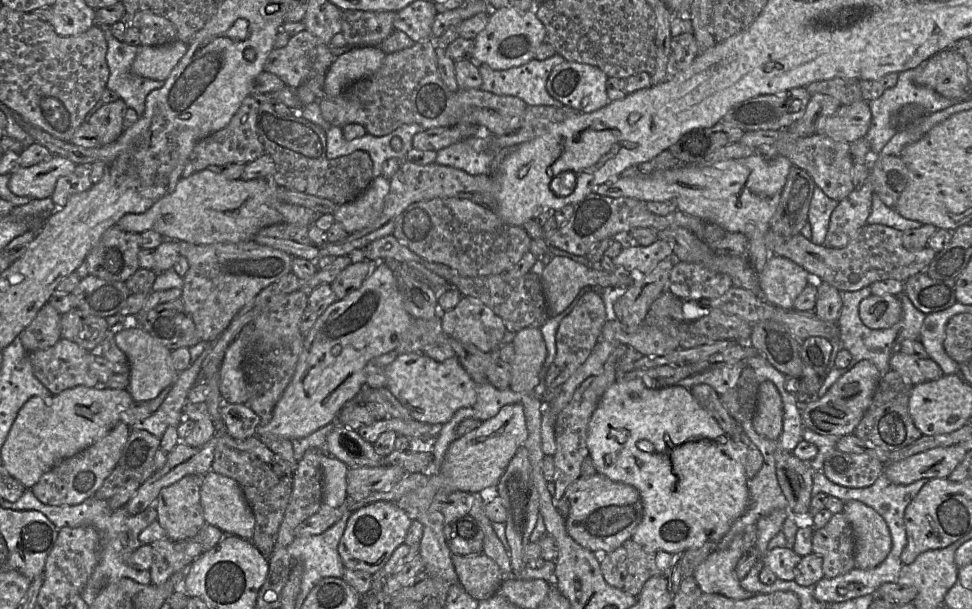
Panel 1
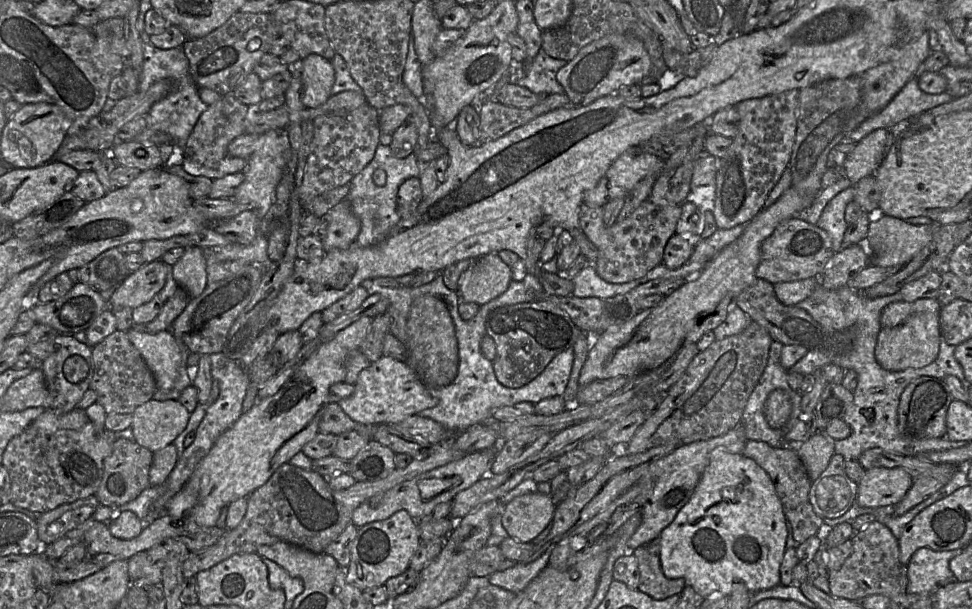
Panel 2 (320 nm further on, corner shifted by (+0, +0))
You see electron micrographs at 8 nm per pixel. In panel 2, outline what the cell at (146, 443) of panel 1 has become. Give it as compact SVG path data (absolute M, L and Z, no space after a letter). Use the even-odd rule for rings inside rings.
M117 438L111 454L105 458L103 476L95 493L100 505L111 508L119 507L135 499L149 484L149 470L152 464L153 452L139 445L136 441Z

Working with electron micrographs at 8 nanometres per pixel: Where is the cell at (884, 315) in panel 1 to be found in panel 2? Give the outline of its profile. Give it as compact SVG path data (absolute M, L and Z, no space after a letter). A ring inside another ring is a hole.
M930 298L888 304L881 312L881 328L875 347L875 357L879 365L888 371L903 371L931 364L939 353L940 309L937 299Z

